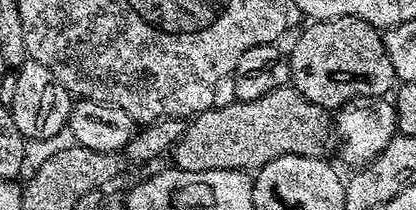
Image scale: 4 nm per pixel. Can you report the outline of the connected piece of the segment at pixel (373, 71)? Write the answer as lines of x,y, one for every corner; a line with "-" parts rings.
335,16
307,26
290,57
291,87
298,89
307,100
326,110
339,110
361,98
387,97
397,87
381,29
353,16

